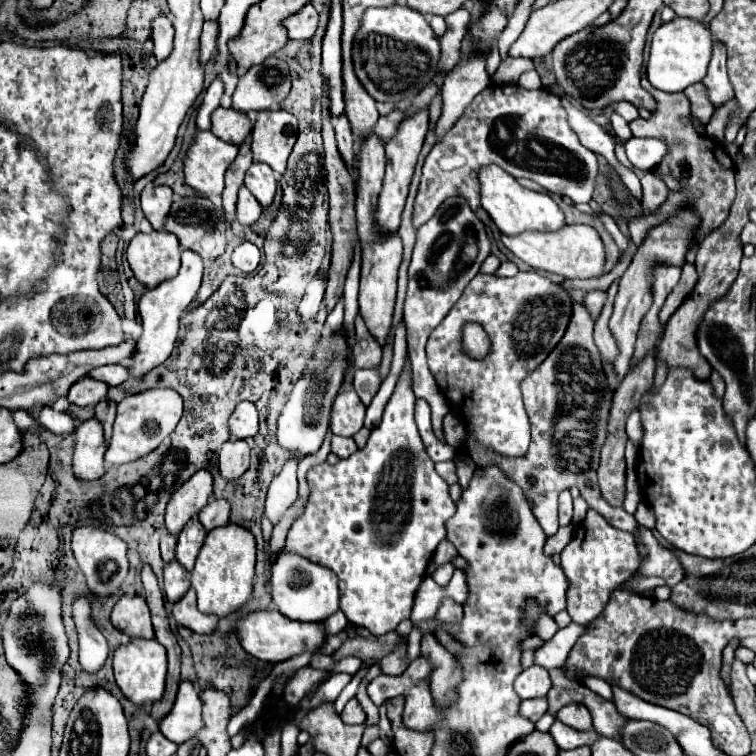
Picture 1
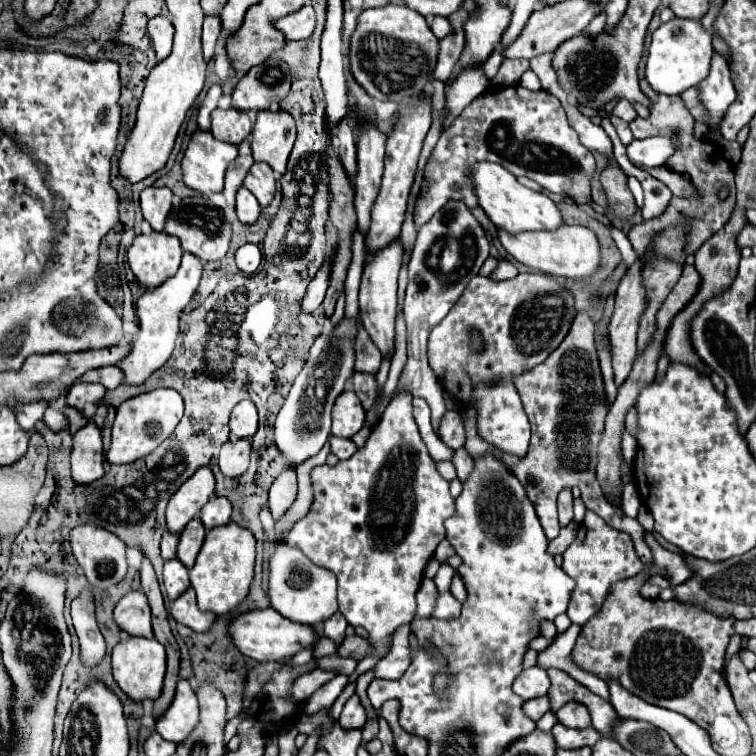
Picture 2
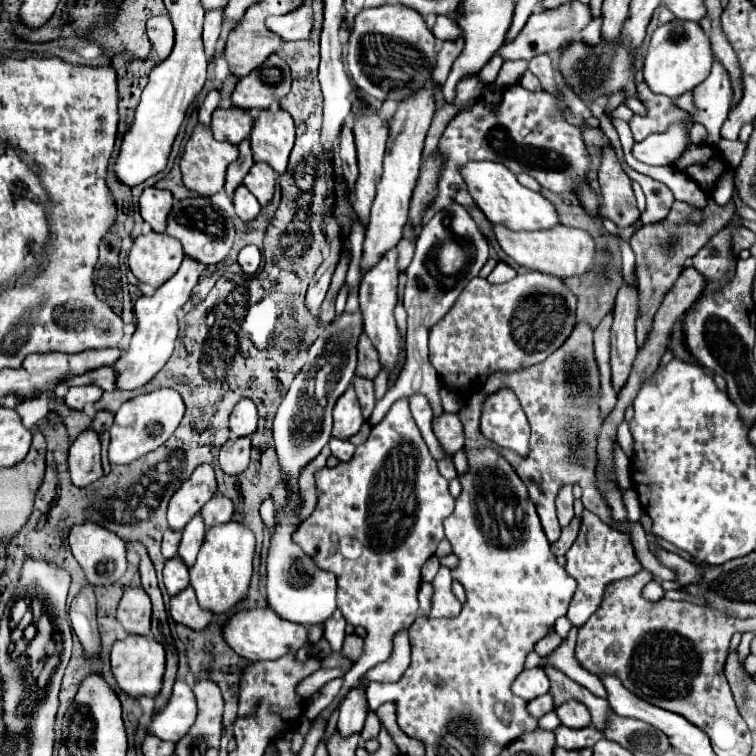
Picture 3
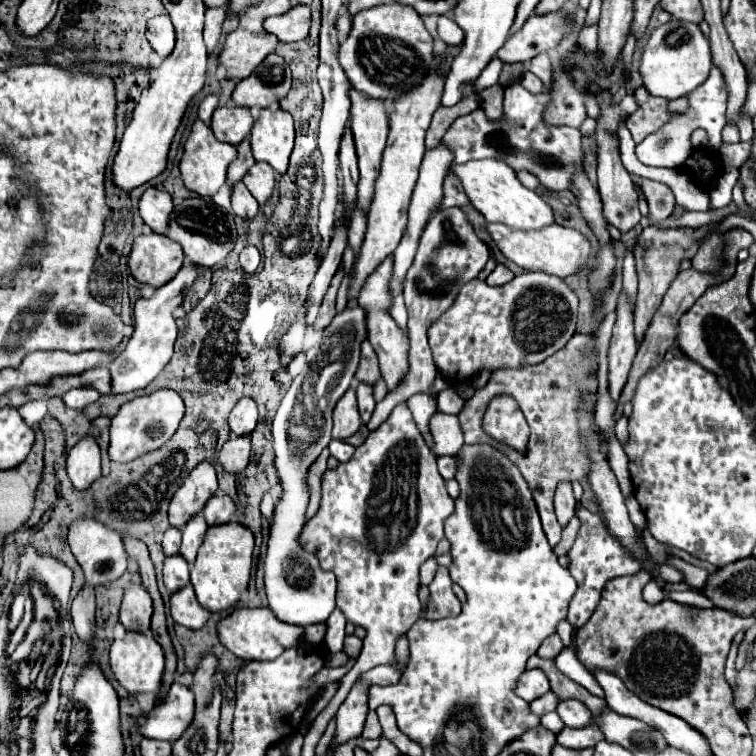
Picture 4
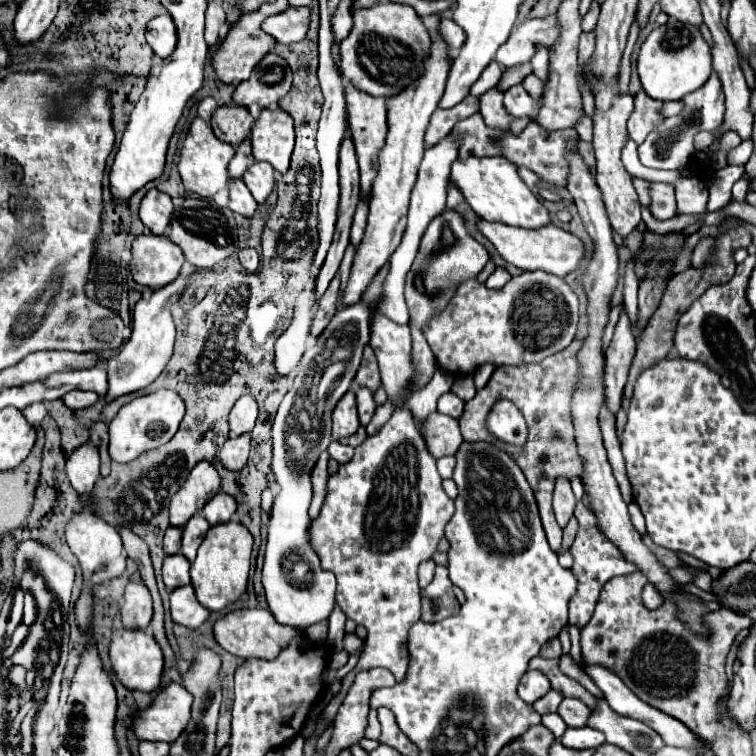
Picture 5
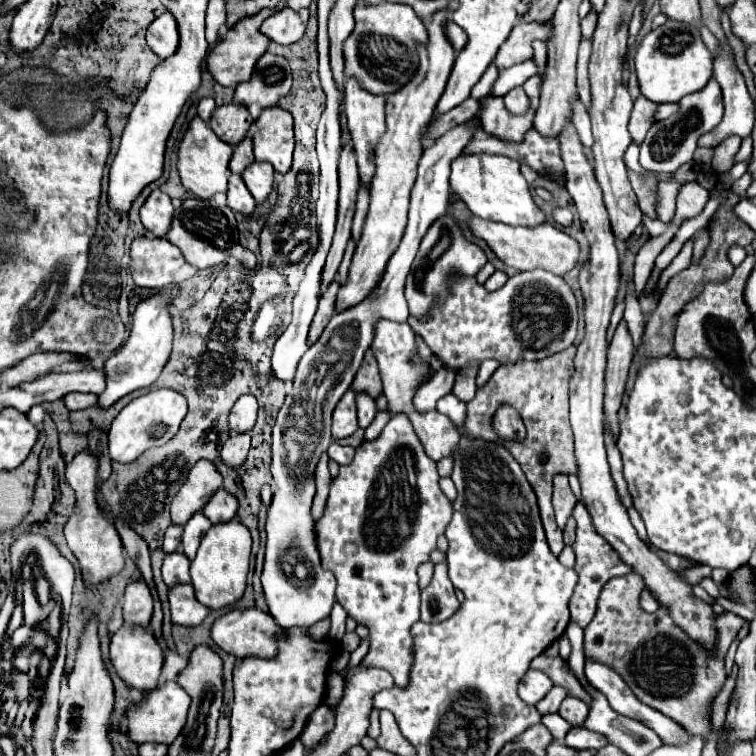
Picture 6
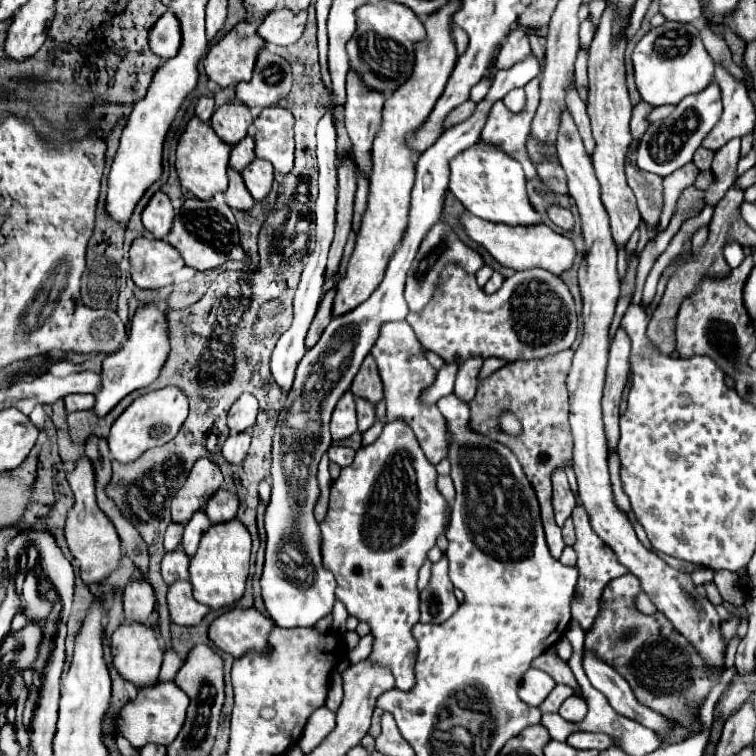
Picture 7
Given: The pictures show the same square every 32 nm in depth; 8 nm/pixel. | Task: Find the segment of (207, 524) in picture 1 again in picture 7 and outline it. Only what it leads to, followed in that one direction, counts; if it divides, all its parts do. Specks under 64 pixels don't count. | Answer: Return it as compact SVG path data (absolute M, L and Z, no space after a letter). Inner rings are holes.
M220 488L206 504L204 514L210 518L212 524L218 522L228 522L232 518L236 518L238 512L238 496L234 492L228 492L224 488Z

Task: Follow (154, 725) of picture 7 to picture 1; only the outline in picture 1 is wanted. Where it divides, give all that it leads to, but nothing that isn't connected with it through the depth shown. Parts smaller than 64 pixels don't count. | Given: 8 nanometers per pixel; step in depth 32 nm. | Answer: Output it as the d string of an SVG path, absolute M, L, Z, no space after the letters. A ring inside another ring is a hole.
M182 682L170 716L166 716L160 722L160 732L168 740L182 744L184 740L194 738L202 728L204 720L202 720L200 690L192 682Z

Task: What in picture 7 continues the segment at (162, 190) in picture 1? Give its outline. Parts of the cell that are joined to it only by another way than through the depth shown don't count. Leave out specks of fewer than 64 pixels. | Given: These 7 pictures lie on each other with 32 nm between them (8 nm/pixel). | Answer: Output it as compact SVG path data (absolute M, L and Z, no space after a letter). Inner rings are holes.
M154 192L146 208L142 210L142 224L148 232L154 234L154 238L166 238L166 234L172 228L174 220L174 208L170 204L170 198L164 192Z

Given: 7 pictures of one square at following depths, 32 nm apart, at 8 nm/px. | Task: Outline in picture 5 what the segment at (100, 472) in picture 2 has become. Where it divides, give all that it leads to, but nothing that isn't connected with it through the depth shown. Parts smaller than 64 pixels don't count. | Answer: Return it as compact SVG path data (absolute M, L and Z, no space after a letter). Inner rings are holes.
M88 440L78 446L66 462L66 474L74 490L86 500L94 482L100 478L100 454L98 448Z

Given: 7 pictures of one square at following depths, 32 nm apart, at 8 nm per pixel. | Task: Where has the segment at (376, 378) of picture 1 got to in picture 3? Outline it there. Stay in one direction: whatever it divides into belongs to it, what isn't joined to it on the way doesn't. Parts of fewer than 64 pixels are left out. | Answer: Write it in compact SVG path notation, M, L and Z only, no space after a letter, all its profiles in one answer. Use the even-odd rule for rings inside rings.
M354 376L354 390L356 390L356 396L360 400L364 418L368 420L370 414L372 414L372 410L374 410L374 404L376 404L376 398L374 398L374 380L362 378L362 376Z

